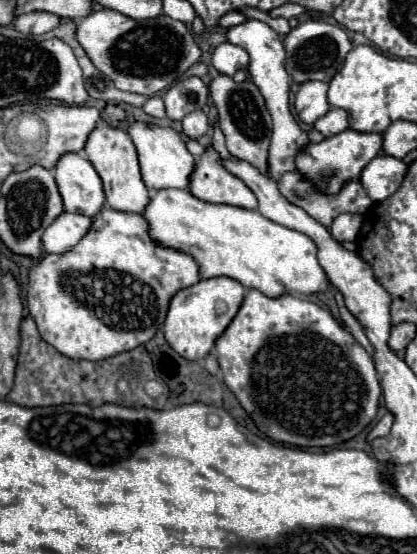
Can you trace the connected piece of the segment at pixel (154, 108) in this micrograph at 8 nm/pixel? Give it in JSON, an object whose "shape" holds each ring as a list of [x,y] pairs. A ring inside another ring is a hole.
{"shape":[[[151,96],[145,104],[143,104],[143,110],[149,114],[149,116],[155,116],[155,118],[165,118],[165,104],[163,104],[163,98],[161,96]]]}

